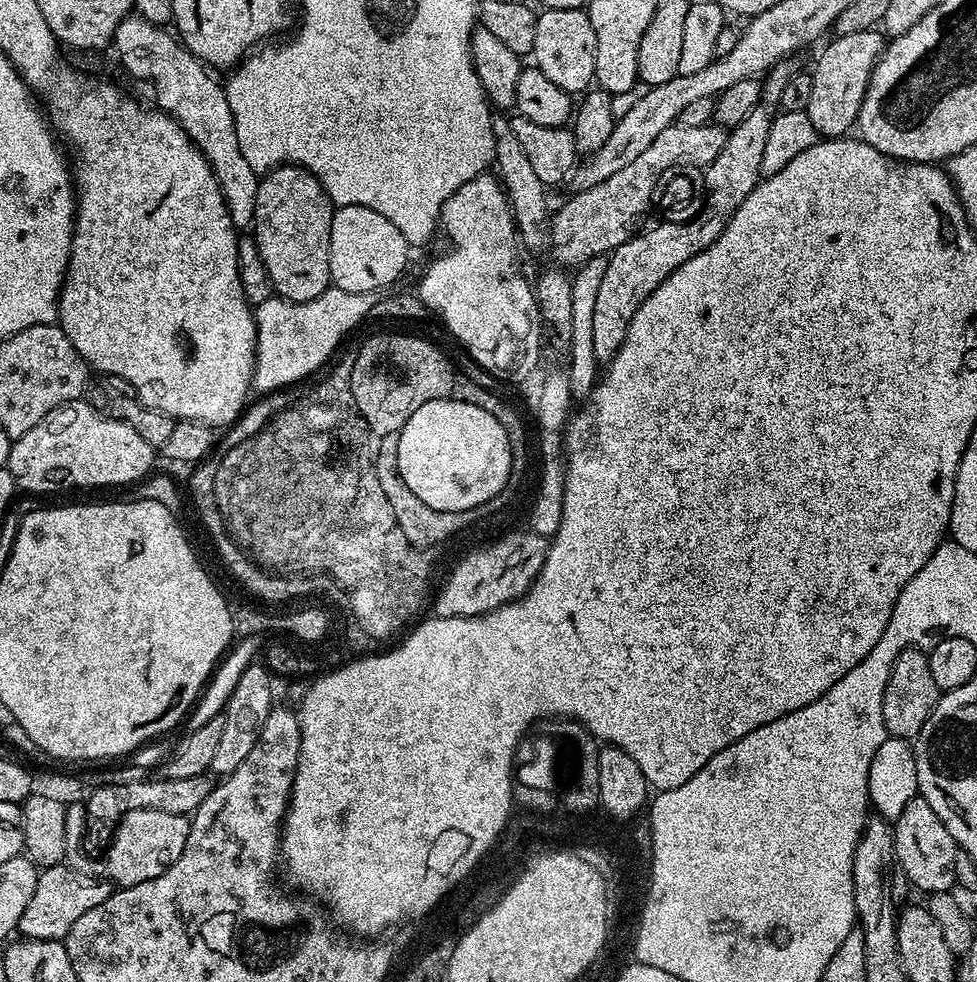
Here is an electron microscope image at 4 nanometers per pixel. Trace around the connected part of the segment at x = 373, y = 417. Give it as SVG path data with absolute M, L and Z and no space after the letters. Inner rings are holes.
M380 332L361 346L360 353L352 364L350 400L362 410L362 421L366 427L374 430L376 435L385 436L404 428L410 414L414 414L418 406L426 406L426 402L434 402L439 396L444 396L444 392L448 392L448 384L452 384L456 375L451 362L444 357L443 350L435 348L430 341L423 340L420 336L407 336L404 332Z

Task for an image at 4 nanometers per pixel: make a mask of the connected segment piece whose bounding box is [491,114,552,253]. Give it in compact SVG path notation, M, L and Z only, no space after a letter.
M504 114L493 115L491 129L494 130L495 154L493 161L498 178L504 185L508 195L509 204L512 208L513 220L516 223L518 240L521 247L530 252L549 251L551 249L552 236L546 229L550 220L550 208L548 212L548 200L546 198L546 185L538 178L527 161L526 154L522 151L522 146L518 143L518 138L513 134L512 123L509 117Z

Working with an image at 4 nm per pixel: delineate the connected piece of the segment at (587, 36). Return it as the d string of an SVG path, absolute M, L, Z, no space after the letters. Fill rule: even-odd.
M584 8L574 10L550 10L543 9L537 15L534 26L534 50L531 59L534 67L542 70L554 86L562 86L562 90L573 94L583 94L593 87L596 79L596 55L598 54L598 38L594 38L594 26L590 26L590 18Z

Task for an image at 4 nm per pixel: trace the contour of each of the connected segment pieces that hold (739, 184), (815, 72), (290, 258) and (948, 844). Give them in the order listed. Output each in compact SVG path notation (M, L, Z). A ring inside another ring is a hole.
M718 162L713 166L714 174L710 171L708 176L711 201L707 211L695 223L645 227L641 236L640 233L633 234L607 257L608 265L599 283L594 307L594 358L598 362L607 362L616 357L617 350L624 345L638 306L642 306L642 302L646 302L646 298L650 298L650 294L654 294L654 290L658 290L658 286L662 286L662 282L666 282L666 278L670 278L670 274L674 274L682 262L694 258L694 254L702 254L702 250L717 240L722 230L726 230L734 210L746 202L750 190L754 190L754 186L762 179L762 162Z
M873 30L862 34L836 36L820 52L816 65L810 68L814 87L810 93L807 113L820 138L844 138L857 127L856 119L862 106L862 98L872 77L872 68L880 61L886 47L883 31Z
M282 164L260 176L258 198L254 202L254 218L250 228L256 238L258 254L266 266L268 280L275 295L297 304L318 298L332 284L330 278L330 222L334 205L320 180L298 164Z
M916 795L910 803L907 804L906 810L902 810L900 817L894 822L894 860L895 863L906 872L911 887L922 894L934 892L951 892L957 887L956 875L954 874L954 854L956 853L956 840L942 826L942 818L930 810L930 802L926 802L924 797Z

